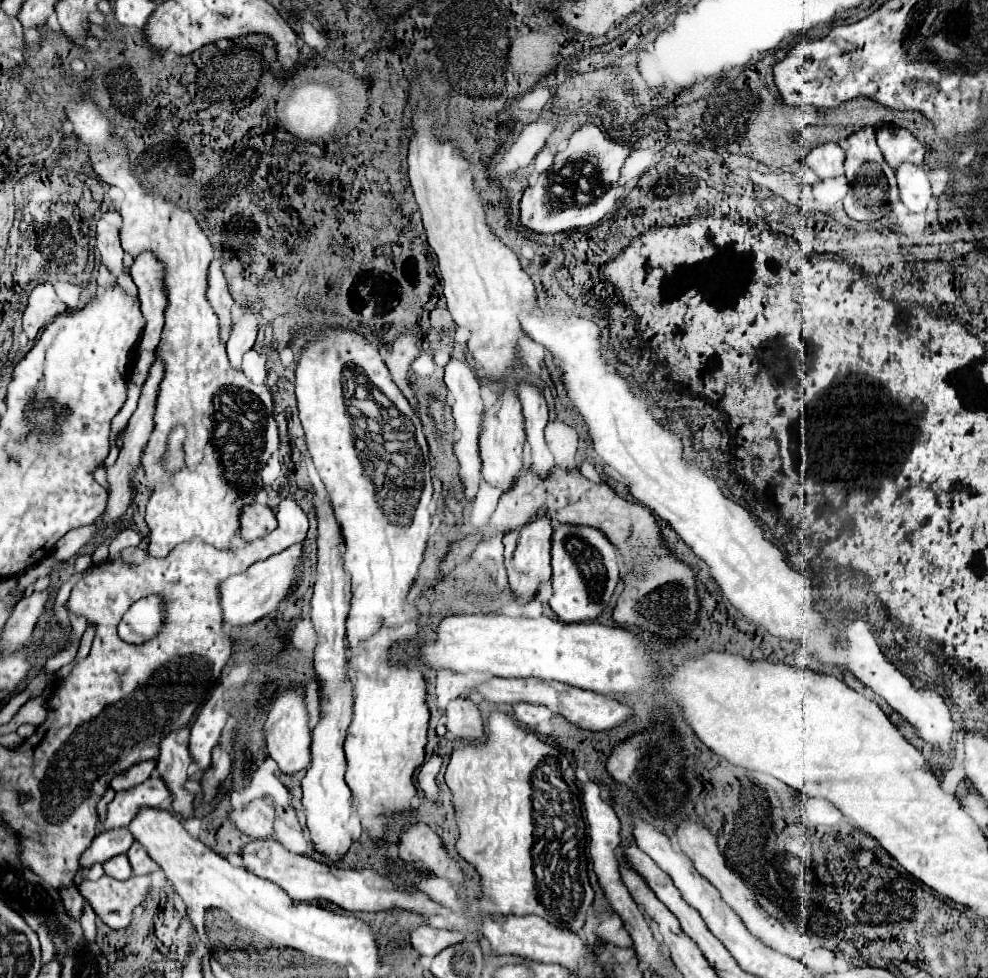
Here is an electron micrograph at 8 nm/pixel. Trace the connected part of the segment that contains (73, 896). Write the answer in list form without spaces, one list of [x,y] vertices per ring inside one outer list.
[[[71,884],[71,886],[63,886],[61,888],[61,898],[65,902],[65,908],[69,908],[69,912],[79,920],[81,912],[83,912],[83,896],[79,894],[77,886]]]

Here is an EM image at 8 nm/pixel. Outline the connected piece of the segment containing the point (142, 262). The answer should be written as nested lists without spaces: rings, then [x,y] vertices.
[[[141,252],[139,256],[135,256],[133,260],[133,266],[131,266],[131,276],[133,276],[133,282],[139,290],[139,300],[141,300],[141,312],[143,316],[147,318],[147,326],[143,330],[143,336],[141,336],[141,342],[137,346],[137,352],[135,352],[135,358],[133,358],[133,374],[131,374],[131,380],[135,380],[139,386],[143,386],[145,382],[145,374],[149,370],[149,366],[153,364],[153,358],[155,358],[155,348],[159,344],[159,338],[161,338],[161,330],[163,330],[163,322],[165,322],[165,308],[167,308],[167,286],[165,286],[165,264],[151,252]]]

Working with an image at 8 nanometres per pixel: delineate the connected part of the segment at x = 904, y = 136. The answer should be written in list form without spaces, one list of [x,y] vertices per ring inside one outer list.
[[[895,124],[877,126],[877,144],[889,166],[897,166],[901,162],[921,164],[925,156],[925,146],[905,128]]]

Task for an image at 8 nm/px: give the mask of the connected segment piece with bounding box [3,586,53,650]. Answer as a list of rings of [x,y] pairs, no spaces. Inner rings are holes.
[[[49,586],[43,592],[33,592],[31,596],[23,596],[17,602],[17,606],[5,626],[5,634],[3,634],[5,650],[17,650],[17,646],[23,646],[31,638],[51,592],[53,592],[53,586]]]

